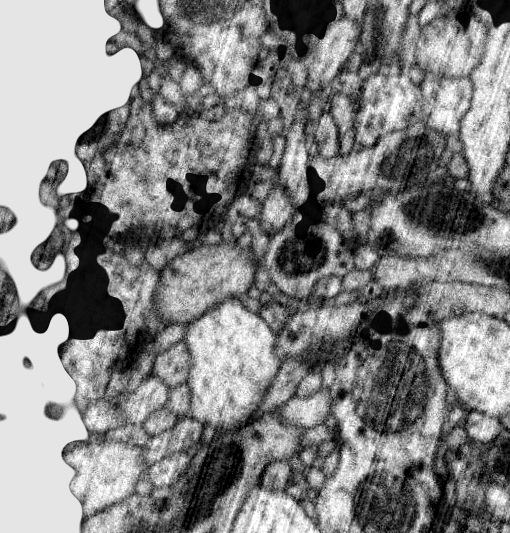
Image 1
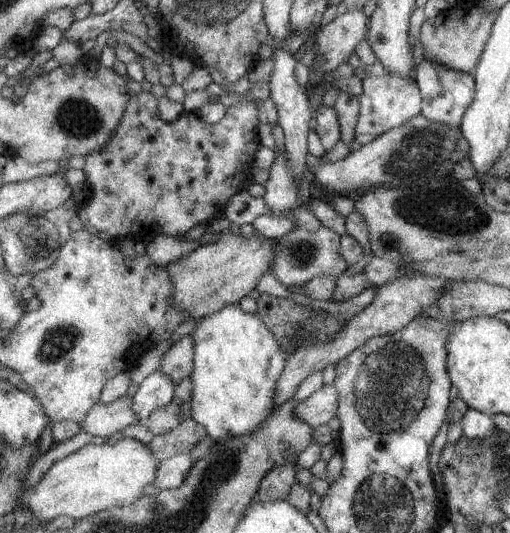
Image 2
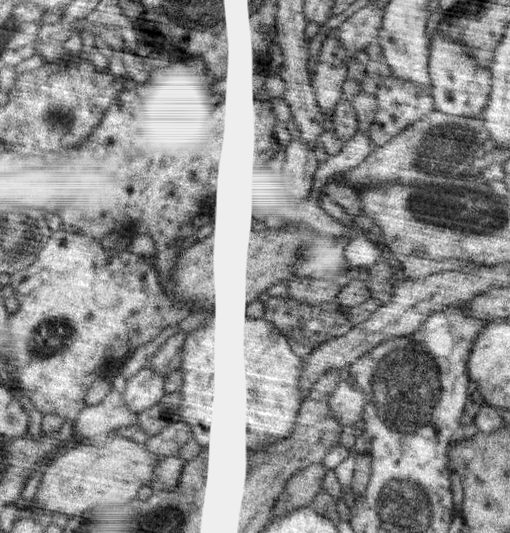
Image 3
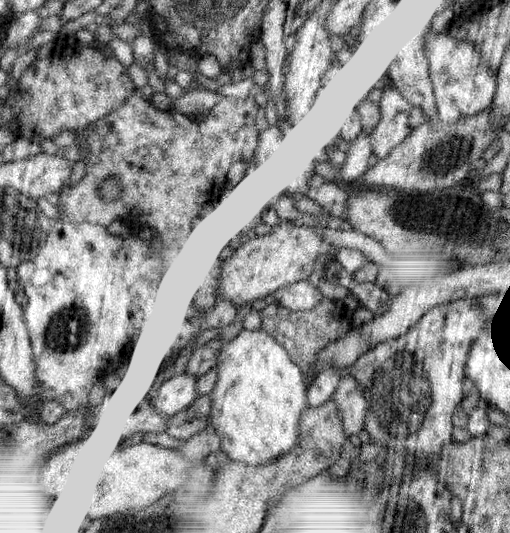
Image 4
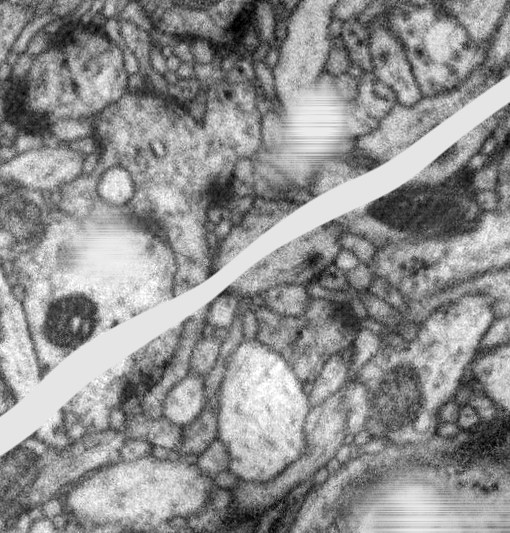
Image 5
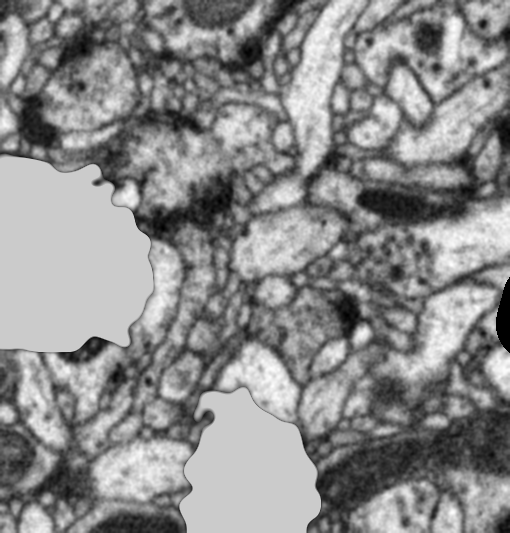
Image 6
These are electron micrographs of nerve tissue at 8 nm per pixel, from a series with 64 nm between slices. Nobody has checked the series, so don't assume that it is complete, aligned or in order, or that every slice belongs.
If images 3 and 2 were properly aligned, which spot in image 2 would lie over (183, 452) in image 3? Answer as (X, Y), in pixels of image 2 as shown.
(198, 452)

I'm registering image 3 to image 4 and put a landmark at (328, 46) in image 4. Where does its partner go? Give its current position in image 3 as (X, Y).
(352, 54)

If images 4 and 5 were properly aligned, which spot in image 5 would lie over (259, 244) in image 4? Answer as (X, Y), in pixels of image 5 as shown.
(242, 228)

